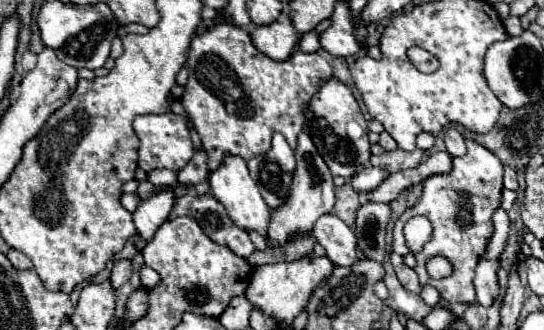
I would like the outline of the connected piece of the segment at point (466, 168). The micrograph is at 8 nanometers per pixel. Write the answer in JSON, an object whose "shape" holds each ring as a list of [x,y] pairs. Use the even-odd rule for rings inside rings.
{"shape":[[[466,140],[466,146],[468,146],[468,152],[464,156],[452,158],[452,170],[448,174],[426,178],[420,200],[408,212],[404,212],[394,226],[392,250],[400,256],[406,256],[410,252],[410,248],[404,238],[404,224],[414,216],[426,216],[432,224],[432,238],[424,244],[424,248],[420,252],[414,254],[414,258],[416,258],[414,270],[420,276],[420,284],[432,284],[450,302],[472,304],[472,302],[476,302],[476,294],[474,294],[474,286],[472,286],[474,268],[480,260],[480,254],[486,248],[490,234],[492,234],[490,216],[500,206],[502,162],[494,152],[490,152],[486,146],[482,146],[474,140]],[[436,256],[446,258],[454,268],[452,274],[442,280],[434,280],[426,272],[426,262]]]}

